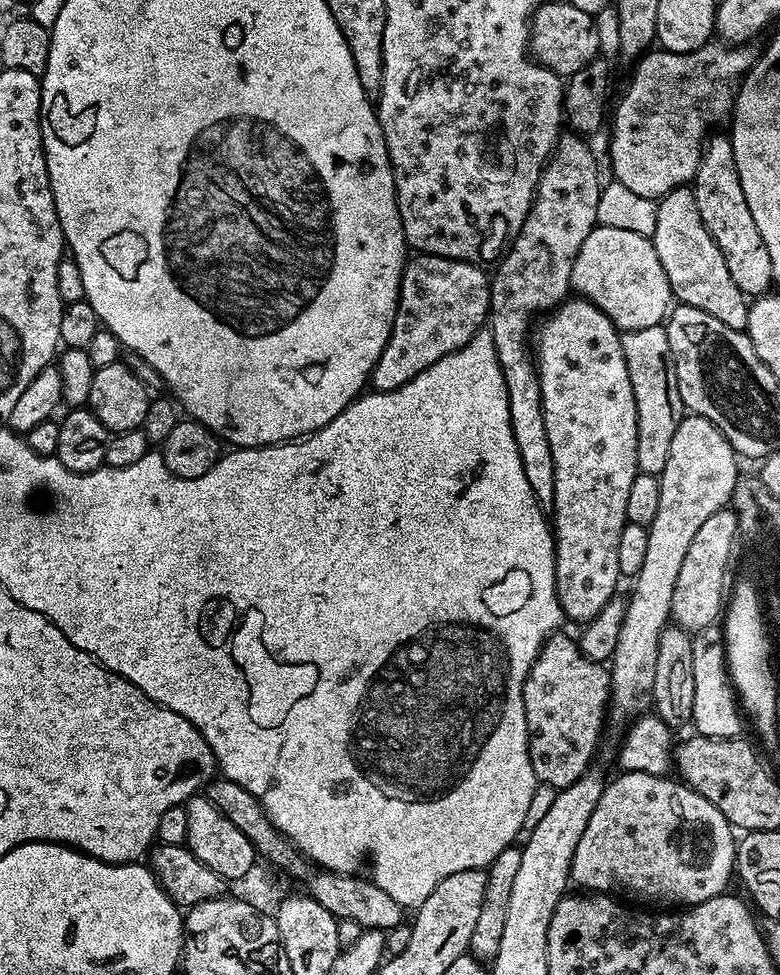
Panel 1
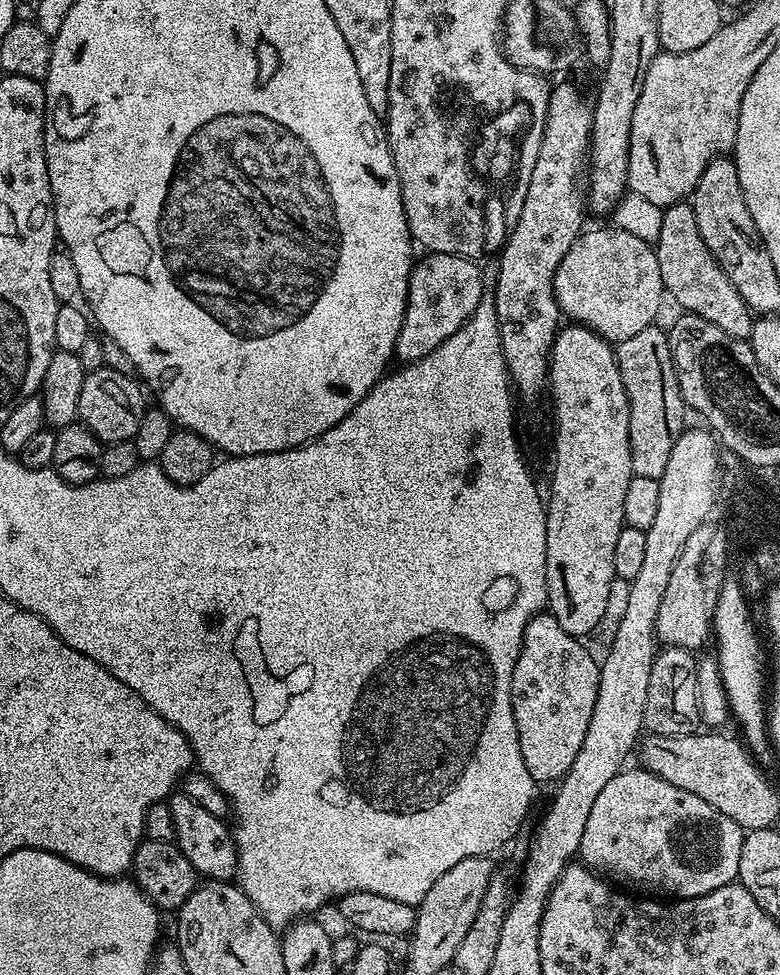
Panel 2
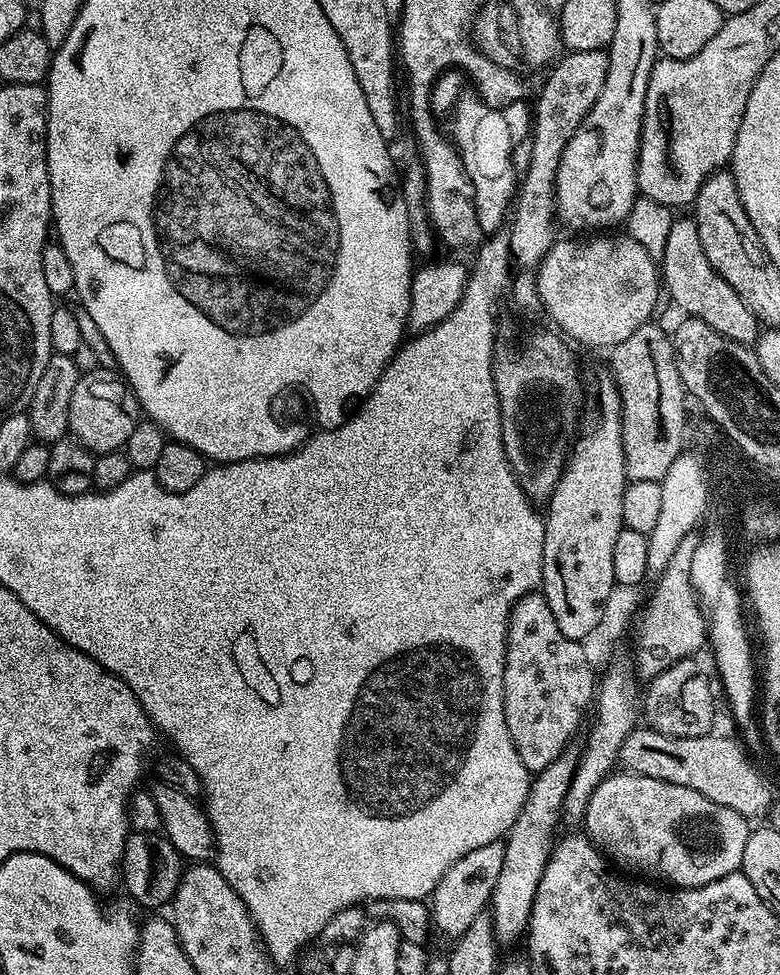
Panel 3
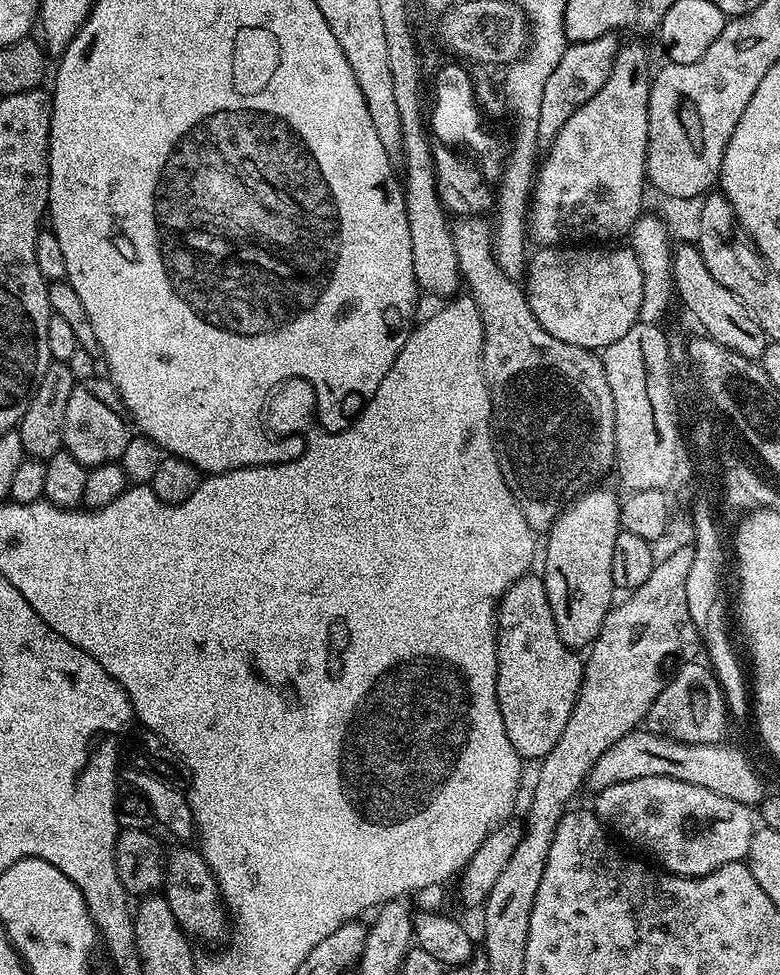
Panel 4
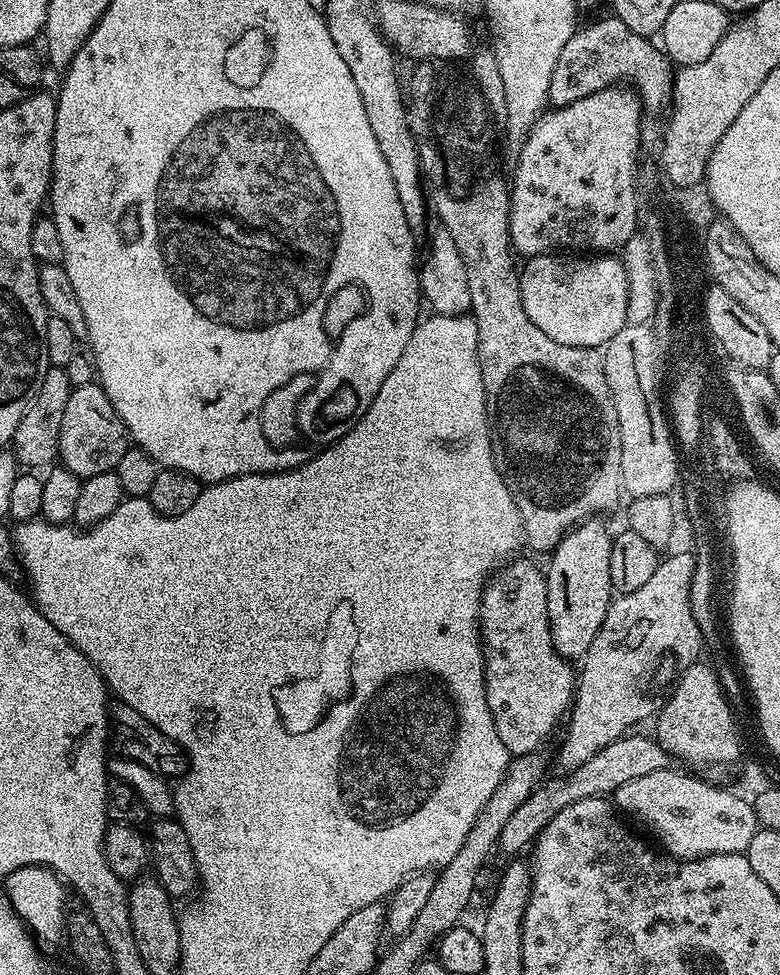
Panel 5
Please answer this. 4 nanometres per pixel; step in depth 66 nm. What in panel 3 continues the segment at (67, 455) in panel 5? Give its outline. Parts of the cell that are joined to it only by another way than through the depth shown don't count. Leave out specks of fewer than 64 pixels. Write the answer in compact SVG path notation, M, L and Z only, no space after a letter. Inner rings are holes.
M99 367L95 372L83 373L74 386L74 395L70 397L70 422L68 430L71 439L77 440L94 454L119 452L134 431L138 423L132 412L141 411L136 396L122 379L119 371Z

